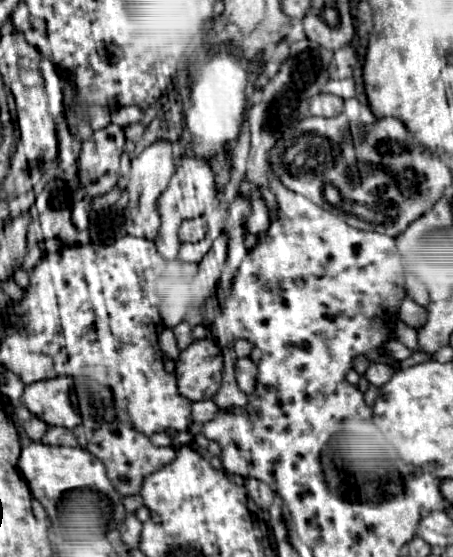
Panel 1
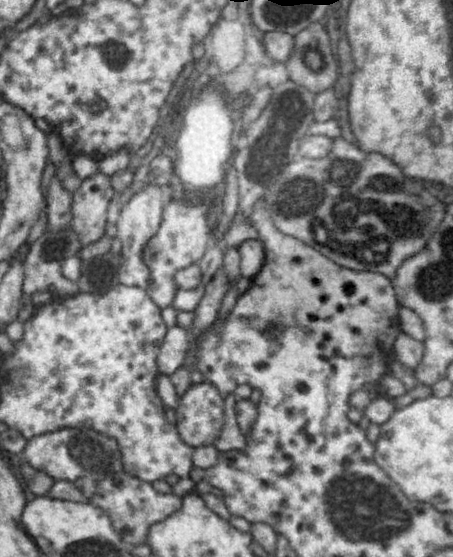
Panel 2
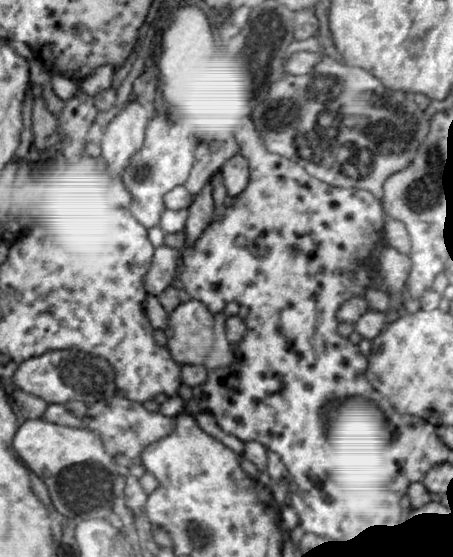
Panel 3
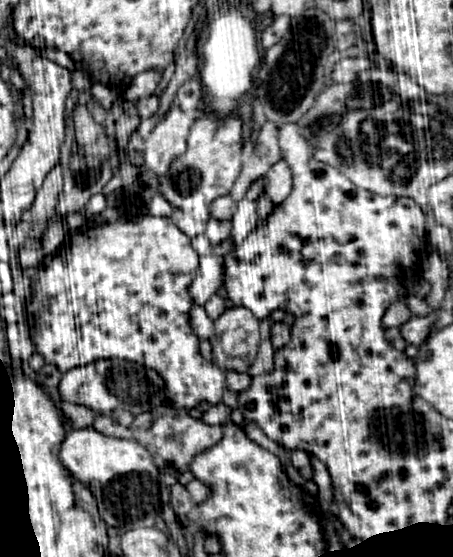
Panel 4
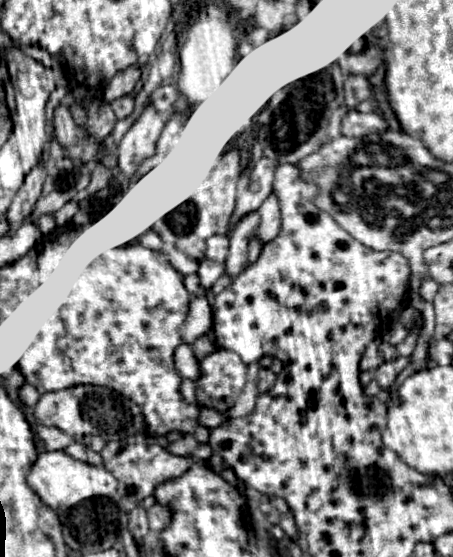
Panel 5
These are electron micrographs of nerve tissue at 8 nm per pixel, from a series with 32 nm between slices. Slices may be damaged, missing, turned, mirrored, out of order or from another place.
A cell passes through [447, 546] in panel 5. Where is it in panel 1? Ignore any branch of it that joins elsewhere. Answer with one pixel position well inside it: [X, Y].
[438, 529]

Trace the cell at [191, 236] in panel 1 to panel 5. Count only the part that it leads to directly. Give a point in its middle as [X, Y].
[218, 250]

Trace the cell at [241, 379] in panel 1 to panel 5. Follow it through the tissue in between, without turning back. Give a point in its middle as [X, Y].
[267, 379]

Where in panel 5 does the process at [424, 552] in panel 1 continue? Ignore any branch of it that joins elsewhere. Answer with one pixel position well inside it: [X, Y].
[425, 554]

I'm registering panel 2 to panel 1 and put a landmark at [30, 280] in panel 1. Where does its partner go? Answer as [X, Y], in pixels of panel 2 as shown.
[25, 336]

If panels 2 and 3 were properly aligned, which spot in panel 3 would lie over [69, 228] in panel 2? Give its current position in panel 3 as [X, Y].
[53, 152]

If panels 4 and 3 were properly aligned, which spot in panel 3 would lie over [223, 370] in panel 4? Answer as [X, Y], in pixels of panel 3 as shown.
[178, 361]

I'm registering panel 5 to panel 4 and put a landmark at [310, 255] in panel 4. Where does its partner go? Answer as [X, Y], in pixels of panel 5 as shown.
[298, 302]

